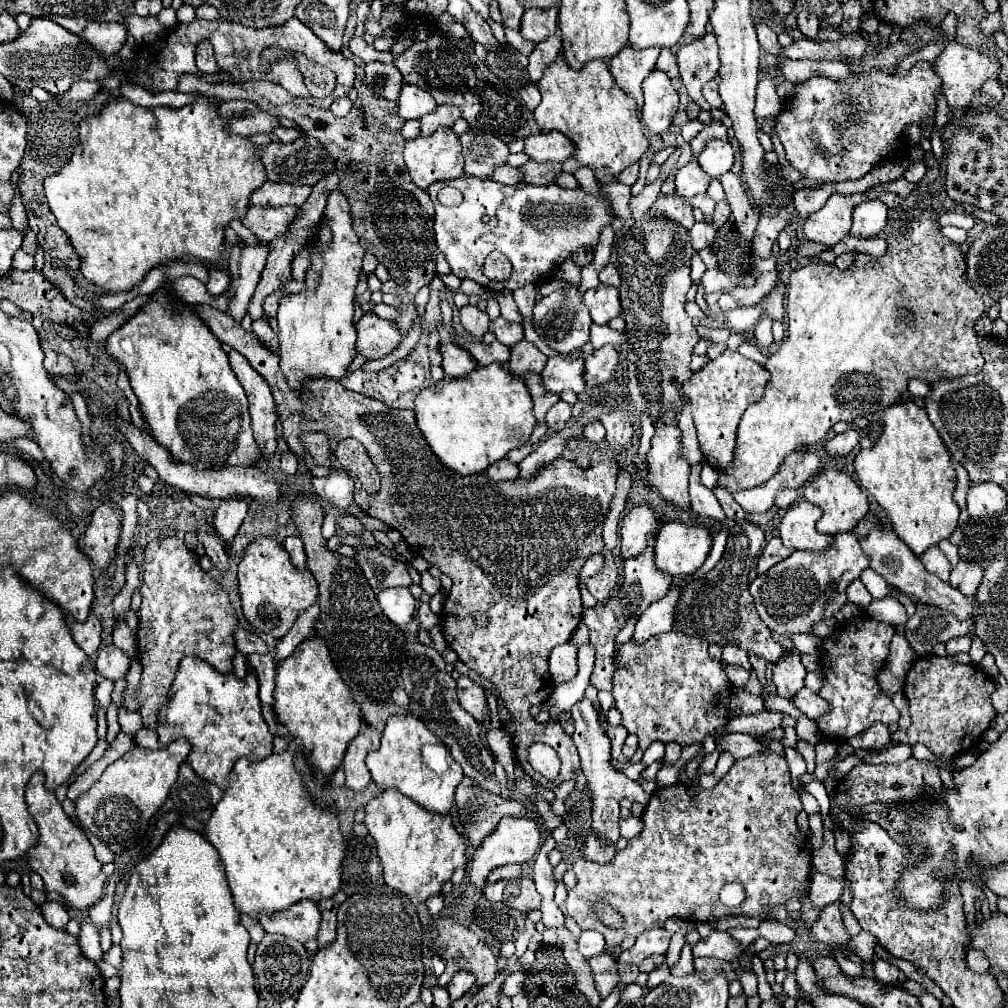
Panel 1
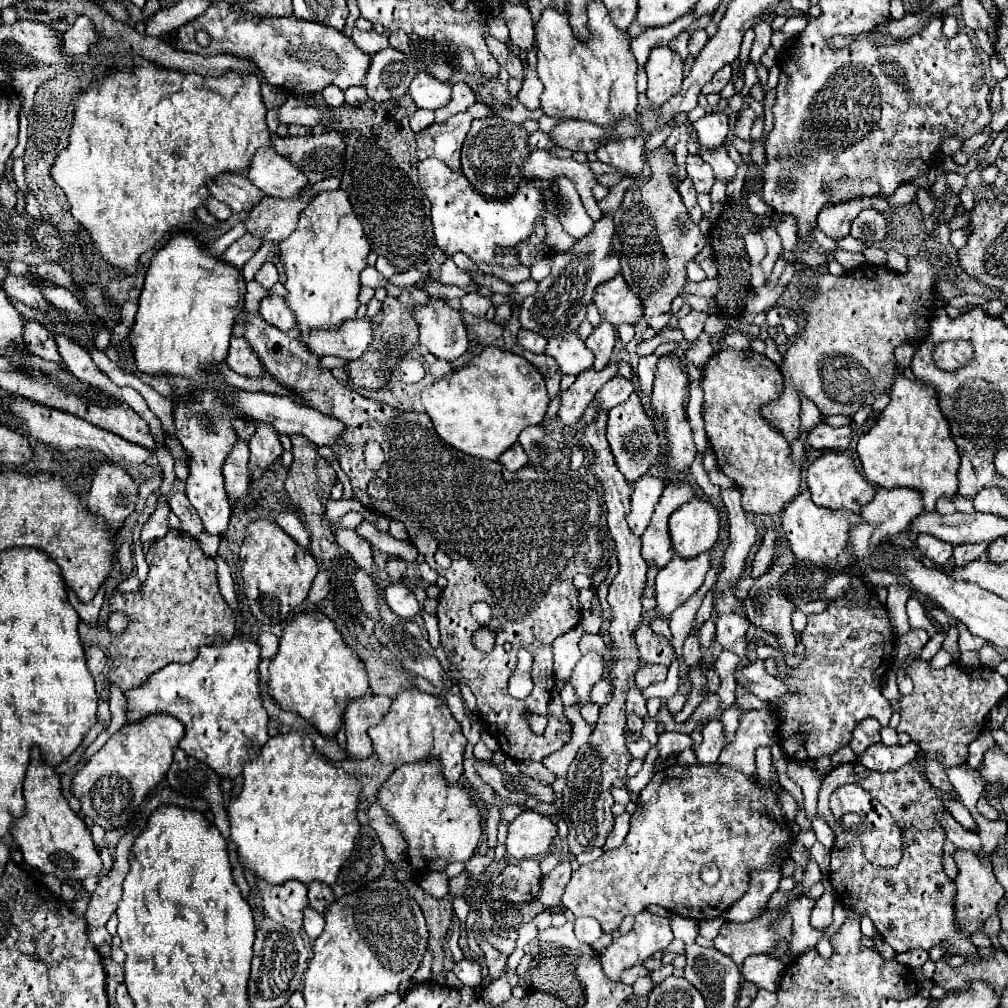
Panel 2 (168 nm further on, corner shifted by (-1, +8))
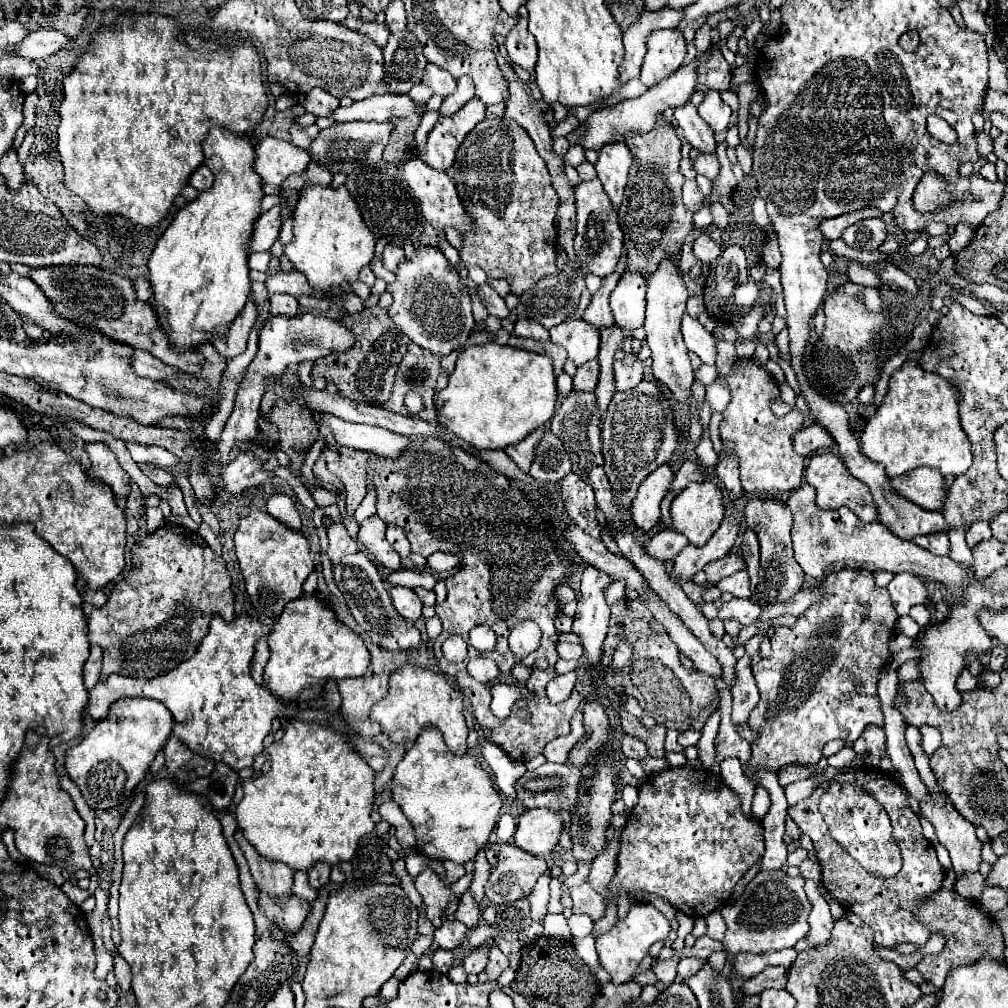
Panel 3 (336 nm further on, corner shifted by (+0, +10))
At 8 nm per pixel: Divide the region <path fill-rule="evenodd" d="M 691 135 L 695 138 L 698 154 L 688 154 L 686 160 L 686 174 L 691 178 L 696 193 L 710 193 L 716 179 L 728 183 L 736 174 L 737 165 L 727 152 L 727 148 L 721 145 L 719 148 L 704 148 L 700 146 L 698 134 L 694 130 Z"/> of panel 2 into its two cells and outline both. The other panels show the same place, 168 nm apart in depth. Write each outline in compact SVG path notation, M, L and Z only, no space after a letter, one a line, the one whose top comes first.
M692 130L691 135L695 138L697 146L699 146L699 157L703 161L706 161L708 165L711 165L716 179L724 180L726 183L730 182L736 174L735 170L737 170L737 165L732 161L726 146L721 145L719 148L704 148L700 146L697 132Z
M688 154L686 160L686 174L691 178L692 185L695 187L696 193L710 193L716 177L711 165L703 161L698 154Z

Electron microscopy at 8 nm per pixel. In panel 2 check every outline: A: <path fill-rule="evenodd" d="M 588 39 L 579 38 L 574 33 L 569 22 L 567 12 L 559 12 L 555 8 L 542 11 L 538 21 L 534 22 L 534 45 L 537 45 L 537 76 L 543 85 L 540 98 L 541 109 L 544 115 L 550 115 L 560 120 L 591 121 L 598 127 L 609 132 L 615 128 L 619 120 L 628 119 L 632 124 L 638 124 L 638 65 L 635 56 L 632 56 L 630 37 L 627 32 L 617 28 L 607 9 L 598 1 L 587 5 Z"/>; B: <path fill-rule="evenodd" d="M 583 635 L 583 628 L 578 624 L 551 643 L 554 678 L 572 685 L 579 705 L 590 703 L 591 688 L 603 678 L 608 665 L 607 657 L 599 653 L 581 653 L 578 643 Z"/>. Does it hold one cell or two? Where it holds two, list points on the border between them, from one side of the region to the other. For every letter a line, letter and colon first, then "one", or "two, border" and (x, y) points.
A: one
B: two, border (582, 654), (574, 665), (567, 682)

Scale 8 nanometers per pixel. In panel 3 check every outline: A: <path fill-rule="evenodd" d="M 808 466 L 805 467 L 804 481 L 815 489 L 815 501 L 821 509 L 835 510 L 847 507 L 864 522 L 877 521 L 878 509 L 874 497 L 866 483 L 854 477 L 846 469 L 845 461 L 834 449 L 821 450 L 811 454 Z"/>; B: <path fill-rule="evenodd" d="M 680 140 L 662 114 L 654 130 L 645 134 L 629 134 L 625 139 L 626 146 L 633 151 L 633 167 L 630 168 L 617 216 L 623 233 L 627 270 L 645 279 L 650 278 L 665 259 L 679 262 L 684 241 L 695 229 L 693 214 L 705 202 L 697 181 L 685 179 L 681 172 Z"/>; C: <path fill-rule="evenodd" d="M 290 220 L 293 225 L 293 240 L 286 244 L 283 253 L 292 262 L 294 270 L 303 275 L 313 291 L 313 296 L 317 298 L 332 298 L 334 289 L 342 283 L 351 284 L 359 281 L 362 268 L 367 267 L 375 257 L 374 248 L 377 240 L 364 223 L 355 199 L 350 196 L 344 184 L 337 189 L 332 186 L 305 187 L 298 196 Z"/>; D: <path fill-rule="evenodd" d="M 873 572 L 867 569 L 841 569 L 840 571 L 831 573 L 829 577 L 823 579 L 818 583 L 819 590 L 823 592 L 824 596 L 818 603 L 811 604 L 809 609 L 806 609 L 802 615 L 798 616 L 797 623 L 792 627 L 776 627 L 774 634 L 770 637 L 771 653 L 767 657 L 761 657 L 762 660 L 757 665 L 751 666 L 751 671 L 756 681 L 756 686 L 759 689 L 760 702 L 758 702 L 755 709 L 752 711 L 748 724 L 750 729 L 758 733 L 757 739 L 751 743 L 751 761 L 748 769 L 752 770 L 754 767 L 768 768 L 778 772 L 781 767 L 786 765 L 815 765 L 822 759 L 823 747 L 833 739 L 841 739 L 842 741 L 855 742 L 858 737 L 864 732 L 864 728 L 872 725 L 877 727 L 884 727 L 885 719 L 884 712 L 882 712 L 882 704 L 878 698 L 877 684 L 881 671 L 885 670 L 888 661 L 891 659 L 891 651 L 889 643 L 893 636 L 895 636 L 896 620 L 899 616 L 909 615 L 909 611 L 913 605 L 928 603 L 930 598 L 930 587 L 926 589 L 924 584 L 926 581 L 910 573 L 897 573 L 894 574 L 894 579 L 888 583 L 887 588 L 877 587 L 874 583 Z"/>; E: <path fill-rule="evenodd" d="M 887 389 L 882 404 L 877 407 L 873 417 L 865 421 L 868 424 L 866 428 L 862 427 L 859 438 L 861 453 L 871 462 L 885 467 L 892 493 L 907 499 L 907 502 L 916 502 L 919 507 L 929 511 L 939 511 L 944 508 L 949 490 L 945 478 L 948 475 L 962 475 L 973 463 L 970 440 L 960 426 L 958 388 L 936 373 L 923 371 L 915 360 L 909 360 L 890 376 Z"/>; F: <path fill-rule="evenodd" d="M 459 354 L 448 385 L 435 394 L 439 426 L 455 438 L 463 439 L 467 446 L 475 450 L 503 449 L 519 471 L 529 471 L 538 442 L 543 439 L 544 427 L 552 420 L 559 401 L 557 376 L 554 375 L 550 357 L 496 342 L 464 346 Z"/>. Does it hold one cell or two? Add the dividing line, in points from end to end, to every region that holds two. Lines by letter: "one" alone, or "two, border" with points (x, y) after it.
A: one
B: two, border (685, 179), (681, 186), (680, 194), (684, 206), (692, 214)
C: one
D: two, border (887, 588), (890, 602), (898, 616)
E: two, border (945, 477), (937, 470), (923, 465), (912, 469), (908, 473), (889, 478)
F: two, border (543, 428), (537, 427), (519, 441), (506, 446), (503, 450)

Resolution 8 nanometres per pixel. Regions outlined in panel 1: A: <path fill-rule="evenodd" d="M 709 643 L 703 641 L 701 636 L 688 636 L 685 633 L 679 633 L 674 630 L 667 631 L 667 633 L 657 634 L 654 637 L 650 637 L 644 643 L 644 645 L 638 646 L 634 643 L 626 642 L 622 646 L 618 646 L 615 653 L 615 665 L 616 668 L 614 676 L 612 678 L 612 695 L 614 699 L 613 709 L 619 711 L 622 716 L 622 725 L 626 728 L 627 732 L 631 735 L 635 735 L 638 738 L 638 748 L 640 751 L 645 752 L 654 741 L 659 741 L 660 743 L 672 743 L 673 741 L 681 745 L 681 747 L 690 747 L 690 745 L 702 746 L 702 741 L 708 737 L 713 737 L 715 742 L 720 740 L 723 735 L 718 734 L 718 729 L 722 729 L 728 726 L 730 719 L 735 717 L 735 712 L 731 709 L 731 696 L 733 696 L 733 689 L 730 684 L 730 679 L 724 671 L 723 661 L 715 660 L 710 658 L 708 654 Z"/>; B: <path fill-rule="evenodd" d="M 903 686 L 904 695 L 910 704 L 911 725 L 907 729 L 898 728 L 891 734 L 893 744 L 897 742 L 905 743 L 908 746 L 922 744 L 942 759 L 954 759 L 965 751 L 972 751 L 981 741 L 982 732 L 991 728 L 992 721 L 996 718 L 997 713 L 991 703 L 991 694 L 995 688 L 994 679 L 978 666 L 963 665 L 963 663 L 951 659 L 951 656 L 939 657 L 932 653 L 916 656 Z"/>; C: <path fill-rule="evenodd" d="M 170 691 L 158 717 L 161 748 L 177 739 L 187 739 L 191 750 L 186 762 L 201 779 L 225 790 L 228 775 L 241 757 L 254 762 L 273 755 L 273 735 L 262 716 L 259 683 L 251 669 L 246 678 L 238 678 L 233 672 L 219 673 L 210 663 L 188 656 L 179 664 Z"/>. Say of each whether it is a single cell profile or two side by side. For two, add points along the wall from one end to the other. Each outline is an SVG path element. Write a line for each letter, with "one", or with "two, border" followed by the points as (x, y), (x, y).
A: one
B: one
C: one

